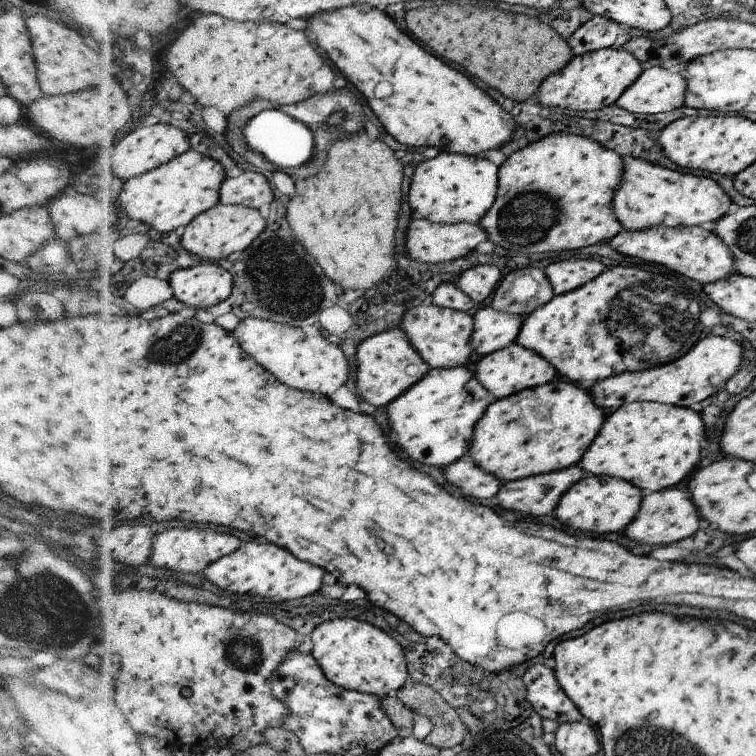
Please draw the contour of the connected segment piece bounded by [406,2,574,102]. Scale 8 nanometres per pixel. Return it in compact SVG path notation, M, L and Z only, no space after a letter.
M447 2L436 6L410 9L408 30L434 54L452 64L462 62L466 74L474 74L478 80L492 88L498 88L506 98L522 102L534 96L545 78L557 73L574 57L570 45L553 27L530 15L503 12L495 8L478 8L472 4Z

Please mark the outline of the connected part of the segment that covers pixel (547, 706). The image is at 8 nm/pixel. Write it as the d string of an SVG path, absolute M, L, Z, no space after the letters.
M532 666L524 678L528 700L540 718L552 719L559 725L580 721L584 717L578 707L562 690L554 670L549 667Z

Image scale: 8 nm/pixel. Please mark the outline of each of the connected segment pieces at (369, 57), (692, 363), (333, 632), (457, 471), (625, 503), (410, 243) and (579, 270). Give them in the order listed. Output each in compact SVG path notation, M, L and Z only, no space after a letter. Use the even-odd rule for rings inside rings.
M358 4L346 10L332 10L330 14L318 14L318 18L310 18L310 30L316 36L322 50L330 54L330 58L340 66L340 70L352 80L352 84L362 92L380 124L394 136L398 142L410 148L420 146L438 146L444 151L476 156L485 150L496 150L499 146L512 141L514 120L508 112L504 112L498 102L494 102L488 94L484 94L478 86L472 84L468 76L450 68L440 58L426 52L418 46L406 32L402 32L390 16L384 12ZM380 84L390 86L388 92L380 92Z
M704 335L703 339L684 357L677 361L667 362L653 369L624 372L618 378L612 376L606 382L597 382L590 390L594 390L594 398L598 398L598 406L604 412L614 412L622 404L630 402L652 400L679 407L689 407L698 404L718 390L724 390L726 381L742 368L742 358L745 358L744 344L738 344L728 338L716 335Z
M337 618L318 626L311 638L315 644L314 656L334 684L380 698L404 687L408 678L404 652L400 644L380 628L354 618Z
M468 455L462 457L458 462L448 465L448 468L444 470L444 476L466 498L488 500L500 490L501 481L482 471Z
M586 473L576 485L562 496L558 506L553 510L558 522L567 528L584 530L592 534L620 532L634 522L640 512L645 493L631 482L607 476Z
M414 219L408 226L408 236L406 236L406 250L412 260L426 262L426 264L438 264L438 262L448 262L448 260L458 260L466 256L468 252L475 250L480 242L486 240L485 230L481 226L473 223L461 222L452 224L433 223L426 219Z
M576 258L576 260L560 260L545 268L545 274L553 285L555 295L566 294L580 289L587 282L596 278L606 270L606 266L592 258Z

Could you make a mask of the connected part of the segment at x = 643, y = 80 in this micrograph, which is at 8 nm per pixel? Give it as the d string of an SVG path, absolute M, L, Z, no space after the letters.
M655 66L644 70L615 103L638 114L668 112L684 106L686 85L683 72L674 73Z

